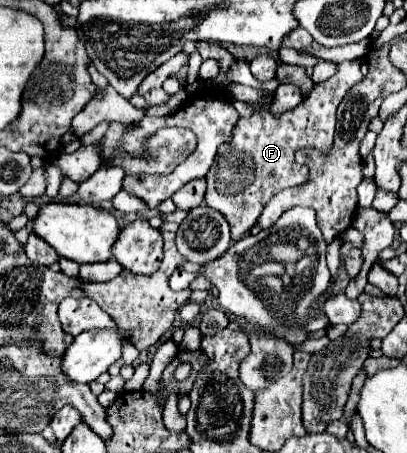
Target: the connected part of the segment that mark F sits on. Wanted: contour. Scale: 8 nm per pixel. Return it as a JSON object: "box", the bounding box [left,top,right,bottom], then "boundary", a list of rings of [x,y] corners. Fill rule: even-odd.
{"box":[204,59,364,241],"boundary":[[[364,59],[338,63],[336,73],[324,81],[314,85],[310,95],[292,111],[284,113],[284,117],[272,117],[268,109],[256,109],[250,119],[240,119],[234,129],[234,139],[228,145],[220,147],[216,155],[216,165],[206,175],[208,193],[204,197],[206,205],[220,211],[232,229],[232,241],[242,239],[258,221],[264,205],[280,191],[288,187],[296,187],[308,181],[310,169],[306,165],[296,163],[298,149],[318,149],[320,153],[330,153],[334,141],[334,115],[338,103],[344,99],[346,91],[362,81],[360,65]]]}

